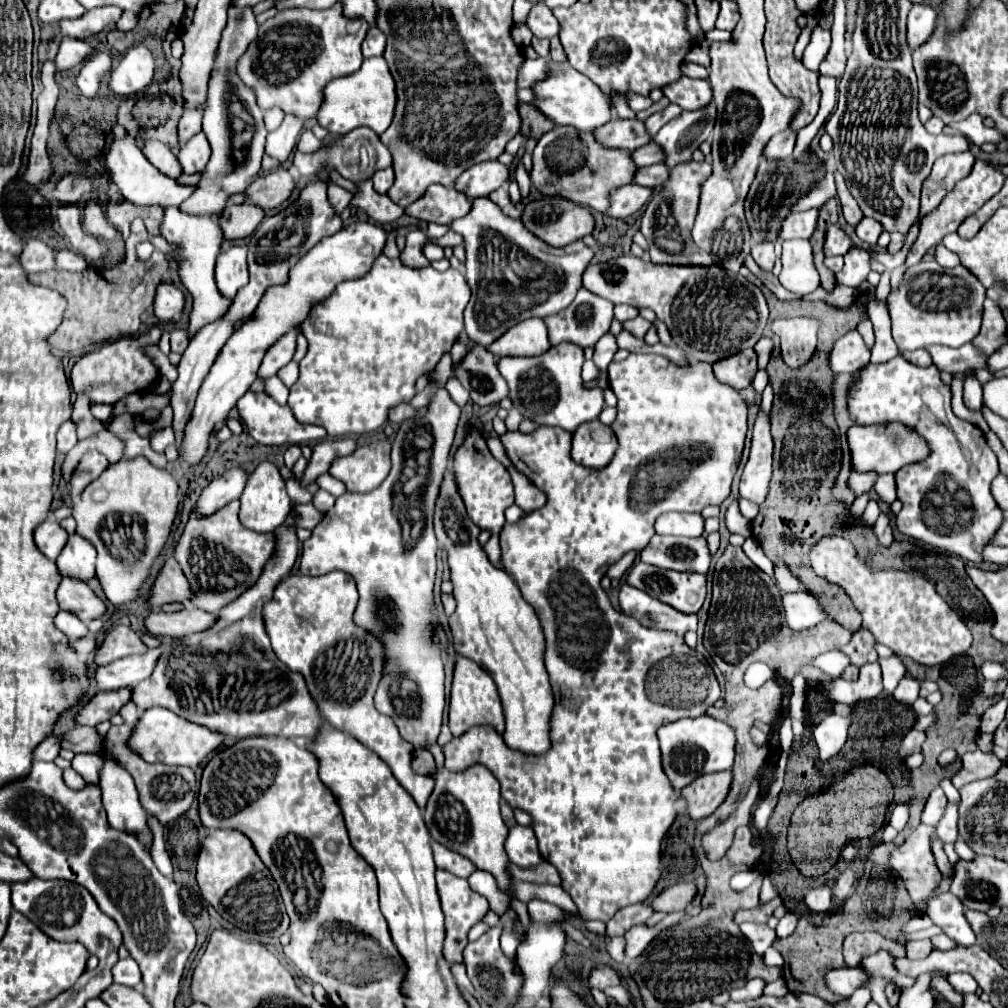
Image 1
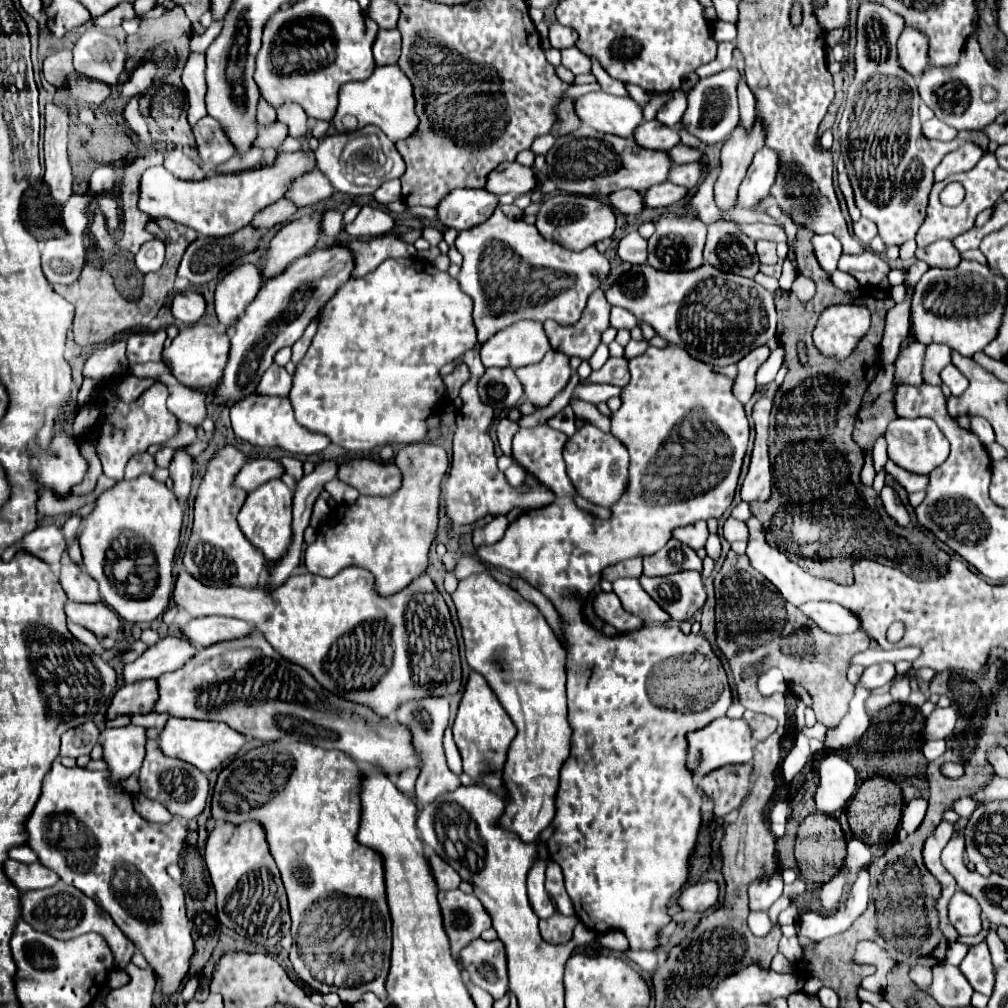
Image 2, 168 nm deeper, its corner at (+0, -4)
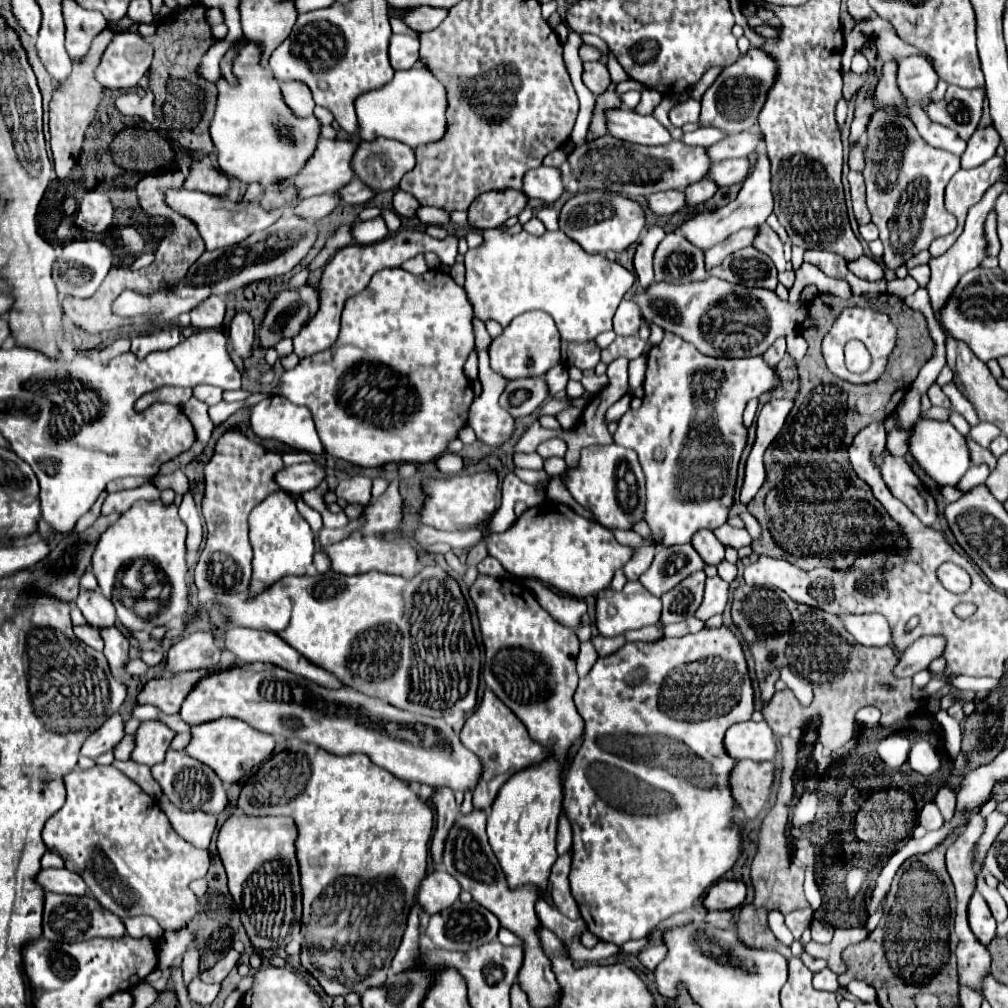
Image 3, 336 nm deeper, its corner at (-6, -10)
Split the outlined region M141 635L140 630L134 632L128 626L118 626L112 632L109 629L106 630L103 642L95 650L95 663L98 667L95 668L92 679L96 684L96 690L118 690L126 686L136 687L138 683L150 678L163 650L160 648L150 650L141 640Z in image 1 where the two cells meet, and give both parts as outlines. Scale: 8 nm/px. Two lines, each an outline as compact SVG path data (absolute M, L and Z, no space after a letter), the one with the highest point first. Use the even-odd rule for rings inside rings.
M118 626L112 632L106 630L105 638L95 650L95 663L97 666L105 666L125 656L144 654L148 647L141 640L140 630L134 632L128 626Z
M160 648L148 649L144 654L125 656L105 666L96 667L92 677L96 690L136 687L138 683L150 678L161 654L163 650Z

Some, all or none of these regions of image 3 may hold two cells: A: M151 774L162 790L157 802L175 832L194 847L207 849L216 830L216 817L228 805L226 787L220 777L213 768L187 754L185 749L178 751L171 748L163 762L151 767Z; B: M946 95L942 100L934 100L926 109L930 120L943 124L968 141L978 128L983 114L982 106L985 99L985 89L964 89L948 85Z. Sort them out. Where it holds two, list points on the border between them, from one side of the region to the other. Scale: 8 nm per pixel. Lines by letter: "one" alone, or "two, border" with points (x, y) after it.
A: two, border (162, 793), (181, 809), (188, 811), (203, 810), (213, 812), (216, 815)
B: one

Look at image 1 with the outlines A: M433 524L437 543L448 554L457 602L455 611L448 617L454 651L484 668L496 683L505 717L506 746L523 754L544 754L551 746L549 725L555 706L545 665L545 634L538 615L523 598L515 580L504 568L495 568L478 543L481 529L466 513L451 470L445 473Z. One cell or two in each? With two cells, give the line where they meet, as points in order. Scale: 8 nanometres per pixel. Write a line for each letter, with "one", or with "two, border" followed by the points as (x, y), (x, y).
A: one

